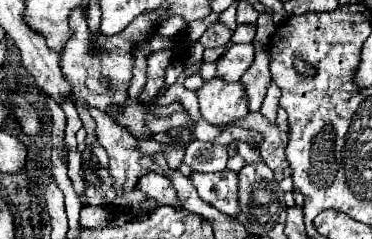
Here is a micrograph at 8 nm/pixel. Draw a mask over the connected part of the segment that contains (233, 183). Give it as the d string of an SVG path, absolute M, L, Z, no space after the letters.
M232 171L218 173L198 173L190 175L192 185L198 189L202 201L216 207L228 217L238 215L238 175Z

